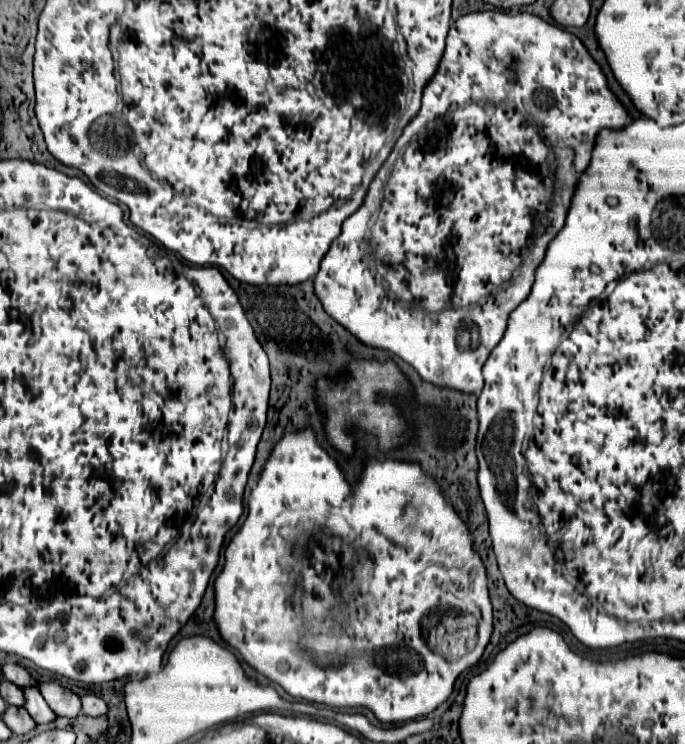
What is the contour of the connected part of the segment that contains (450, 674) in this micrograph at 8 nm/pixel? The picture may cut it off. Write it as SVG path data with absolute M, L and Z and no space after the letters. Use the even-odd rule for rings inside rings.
M304 430L304 432L292 432L292 434L286 434L286 436L284 436L284 438L282 438L282 440L280 440L280 442L278 442L278 444L276 444L276 446L274 446L274 450L272 450L272 456L270 456L270 460L268 460L268 462L266 462L266 466L264 466L264 470L262 470L262 474L260 474L260 480L258 480L258 482L256 482L256 486L254 486L254 488L252 488L252 494L250 494L250 506L248 506L248 516L246 516L246 520L244 520L244 524L242 524L242 528L240 528L240 530L238 530L238 534L236 534L236 536L234 536L234 538L232 538L232 540L230 540L230 544L228 544L228 548L226 548L226 564L224 564L224 570L222 570L222 574L220 574L220 576L218 576L218 578L216 578L216 584L214 584L214 588L216 588L216 612L214 612L214 620L216 620L216 624L218 624L218 630L220 630L220 634L222 634L222 638L224 638L224 640L226 640L226 642L228 642L228 644L230 644L230 646L232 646L232 648L236 648L236 650L238 650L238 652L240 652L240 654L242 654L242 658L244 658L244 660L246 660L246 662L248 662L248 664L250 664L250 666L254 666L254 668L258 668L258 672L260 672L260 674L264 674L264 676L268 676L268 678L270 678L270 680L272 680L272 682L276 682L276 684L278 684L278 686L282 686L282 688L284 688L284 690L286 690L286 692L288 692L288 694L290 694L290 696L292 696L292 698L298 698L298 700L302 700L302 698L304 698L304 700L308 700L308 702L320 702L320 704L328 704L328 706L336 706L336 708L346 708L346 706L348 706L348 708L358 708L358 706L362 706L362 708L368 708L368 710L372 710L372 712L374 712L374 714L376 714L376 718L378 718L378 720L380 720L380 722L402 722L402 720L412 720L412 718L418 718L418 716L426 716L426 714L430 714L430 712L432 712L432 710L434 710L434 708L436 708L436 706L440 706L440 704L442 704L442 702L444 702L444 700L446 700L446 698L448 698L448 696L450 696L450 692L452 692L452 686L454 686L454 680L456 680L456 678L458 678L458 674L460 674L460 672L462 672L462 670L466 670L466 668L470 668L470 666L474 666L474 664L476 664L476 662L478 662L478 660L480 660L480 656L482 656L482 652L484 652L484 648L486 648L486 644L488 644L488 640L490 640L490 634L492 634L492 604L490 604L490 596L488 596L488 584L486 584L486 570L484 570L484 566L482 566L482 560L480 560L480 556L478 556L478 554L476 554L476 552L474 552L474 550L472 550L472 536L470 536L470 530L468 530L468 528L466 528L466 524L464 524L464 522L462 522L462 520L460 520L460 518L458 518L458 514L456 514L456 512L454 512L454 510L452 510L452 506L450 506L450 504L448 504L448 502L446 502L446 498L444 498L444 496L442 496L442 492L440 492L440 488L438 488L438 486L436 486L436 484L434 484L434 480L432 480L432 478L428 478L428 476L426 476L426 474L424 474L424 472L422 472L422 468L420 468L420 466L418 466L418 464L408 464L408 462L398 462L398 460L368 460L368 462L366 462L366 468L364 468L364 472L362 472L362 478L360 478L360 482L358 482L358 484L354 484L354 486L350 486L350 484L348 484L348 482L346 482L346 478L344 478L344 474L342 474L342 470L340 470L340 468L338 468L338 464L336 464L336 462L334 462L334 458L332 458L332 456L328 456L328 450L326 450L326 448L324 448L324 446L320 446L320 444L318 444L318 440L316 440L316 436L314 436L314 432L312 432L312 430ZM300 538L306 538L306 540L308 540L308 542L310 542L310 544L312 544L312 542L314 542L314 540L320 540L320 548L318 548L318 550L316 550L316 552L314 552L314 554L312 554L312 552L308 552L308 554L306 554L306 558L304 558L304 556L302 556L302 562L300 562L300 558L298 558L298 556L296 556L296 554L294 554L294 550L296 550L296 544L298 544L298 540L300 540ZM350 566L352 566L352 580L350 580L350 582L348 582L348 583L344 583L344 584L343 584L343 585L342 585L342 586L341 586L341 587L342 587L342 588L339 588L339 593L338 593L338 595L339 595L339 597L340 597L340 598L341 598L341 600L342 600L342 601L343 601L343 605L342 605L342 606L340 606L340 602L338 602L338 600L336 600L336 598L334 598L334 590L332 590L332 584L330 584L330 582L332 582L332 578L338 578L338 576L340 576L340 572L342 572L342 570L344 570L344 568L350 568ZM302 580L304 580L304 590L306 590L306 592L308 592L308 596L306 596L306 598L304 598L304 600L302 600L302 602L300 602L300 598L302 598L302 596L300 596L300 592L298 592L298 590L300 590L300 588L302 588L302 584L300 584L300 582L302 582ZM336 606L340 606L340 607L338 607L338 608L337 608L337 609L336 609L336 612L334 612L334 614L332 614L332 612L330 612L330 610L332 610L332 608L336 608ZM440 606L456 606L456 608L464 608L464 612L468 612L468 614L472 614L472 616L474 616L474 618L476 618L476 620L478 620L478 640L476 640L476 646L472 646L472 650L468 650L468 656L460 656L460 658L456 658L456 660L444 660L444 656L436 656L436 652L432 652L432 650L430 650L430 648L428 648L428 644L426 644L426 638L424 638L424 636L422 636L422 626L420 626L420 622L422 622L422 618L424 618L424 616L426 616L426 614L428 614L428 612L430 612L430 610L432 610L432 608L440 608ZM336 616L340 616L340 618L344 618L344 628L342 628L342 626L338 626L338 624L336 624Z

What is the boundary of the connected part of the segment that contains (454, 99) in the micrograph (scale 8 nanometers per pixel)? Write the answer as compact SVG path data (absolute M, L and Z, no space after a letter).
M474 12L460 16L450 26L438 72L424 88L420 114L412 120L412 124L408 124L392 154L371 182L364 206L344 222L342 236L332 242L332 248L326 252L320 264L320 270L314 278L314 288L324 304L324 310L332 314L332 318L348 332L356 334L356 338L364 344L388 350L404 362L412 364L424 380L436 386L450 386L462 392L480 394L480 388L484 386L482 366L492 348L502 340L508 314L530 294L534 270L542 262L548 242L564 226L574 186L590 162L596 134L604 128L616 130L626 126L626 118L628 114L616 96L608 90L600 66L590 58L588 50L576 36L532 14L518 12L510 16L502 12Z

